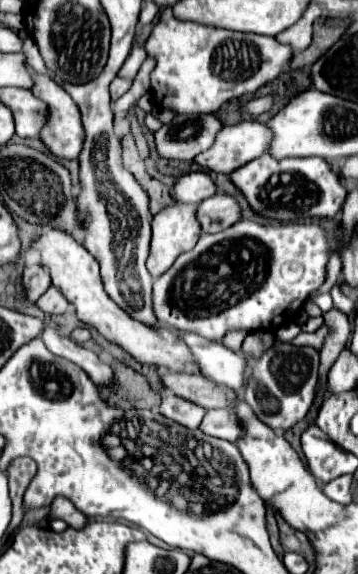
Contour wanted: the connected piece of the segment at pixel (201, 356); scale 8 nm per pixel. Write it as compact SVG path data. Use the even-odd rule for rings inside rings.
M175 331L175 335L189 347L201 373L207 379L225 385L237 393L243 389L245 357L241 353L225 347L221 341L209 341L191 331Z

